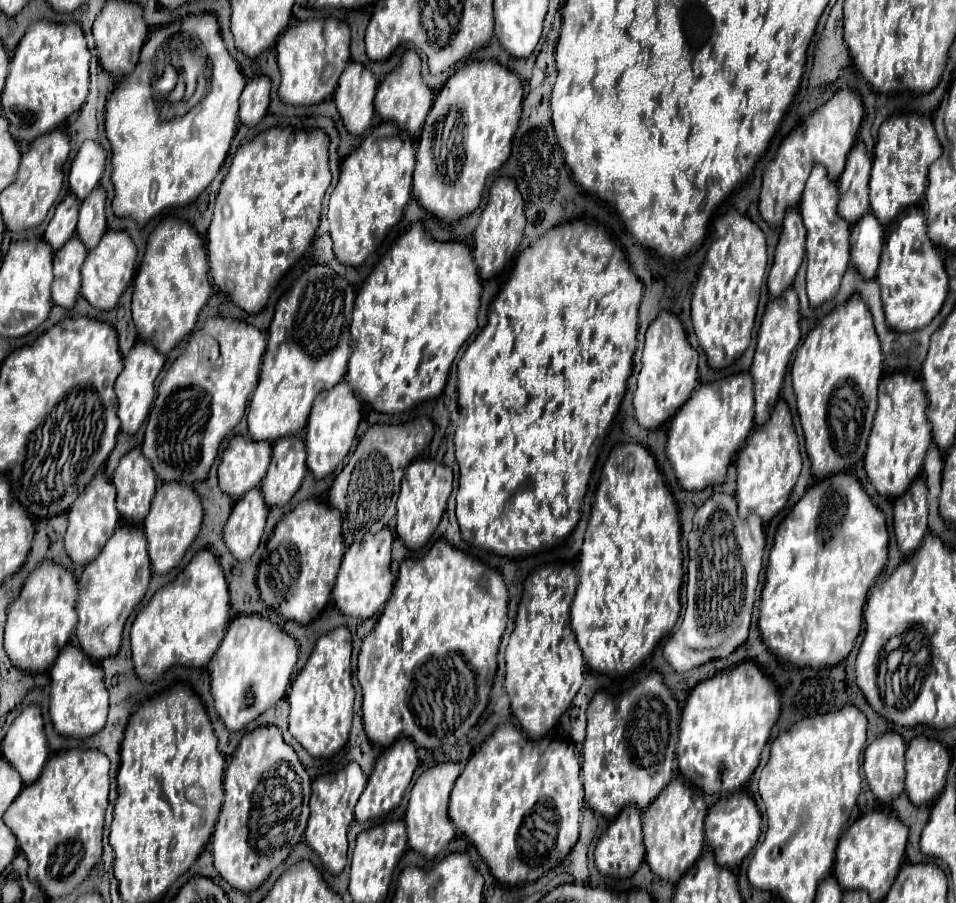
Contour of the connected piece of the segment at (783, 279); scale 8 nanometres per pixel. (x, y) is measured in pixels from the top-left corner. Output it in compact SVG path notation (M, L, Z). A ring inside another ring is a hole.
M790 209L780 229L780 241L774 253L774 263L768 275L770 297L782 295L792 287L794 277L802 265L806 253L806 229L796 209Z

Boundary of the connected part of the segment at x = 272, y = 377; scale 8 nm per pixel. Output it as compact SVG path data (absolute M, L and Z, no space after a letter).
M312 265L306 273L302 273L302 277L294 283L294 287L278 301L272 325L268 329L268 349L262 359L260 381L256 391L252 393L248 409L248 431L254 441L276 443L276 439L298 435L298 431L304 431L316 395L342 381L342 377L348 371L348 359L350 359L348 327L350 327L354 297L356 293L344 277L336 275L326 265Z

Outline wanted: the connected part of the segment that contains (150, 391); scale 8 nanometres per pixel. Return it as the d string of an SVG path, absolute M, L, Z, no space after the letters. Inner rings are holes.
M138 341L132 351L124 357L124 371L120 373L120 377L114 383L116 395L118 395L118 417L122 421L122 431L134 435L140 425L144 423L144 419L148 417L148 411L156 399L156 389L154 389L154 381L160 375L162 367L166 363L166 357L162 353L158 353L152 343L148 341Z

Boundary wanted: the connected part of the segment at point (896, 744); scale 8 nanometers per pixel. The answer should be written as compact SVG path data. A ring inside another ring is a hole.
M886 733L874 739L864 753L864 775L868 787L876 799L884 805L892 805L896 797L904 793L904 753L906 743L898 733Z

